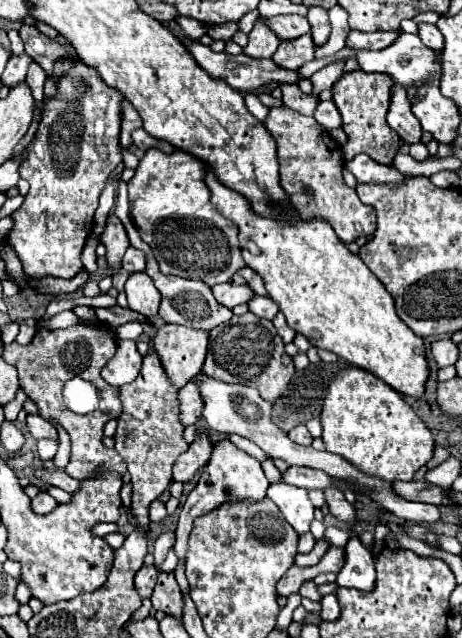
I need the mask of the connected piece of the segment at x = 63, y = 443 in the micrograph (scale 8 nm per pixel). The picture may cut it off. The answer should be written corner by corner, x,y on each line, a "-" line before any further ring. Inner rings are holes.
54,424
54,426
58,430
58,438
60,438
60,450
52,462
54,462
54,466
64,466
64,462
68,462
68,458
70,458
70,438
62,426
58,426
58,424

